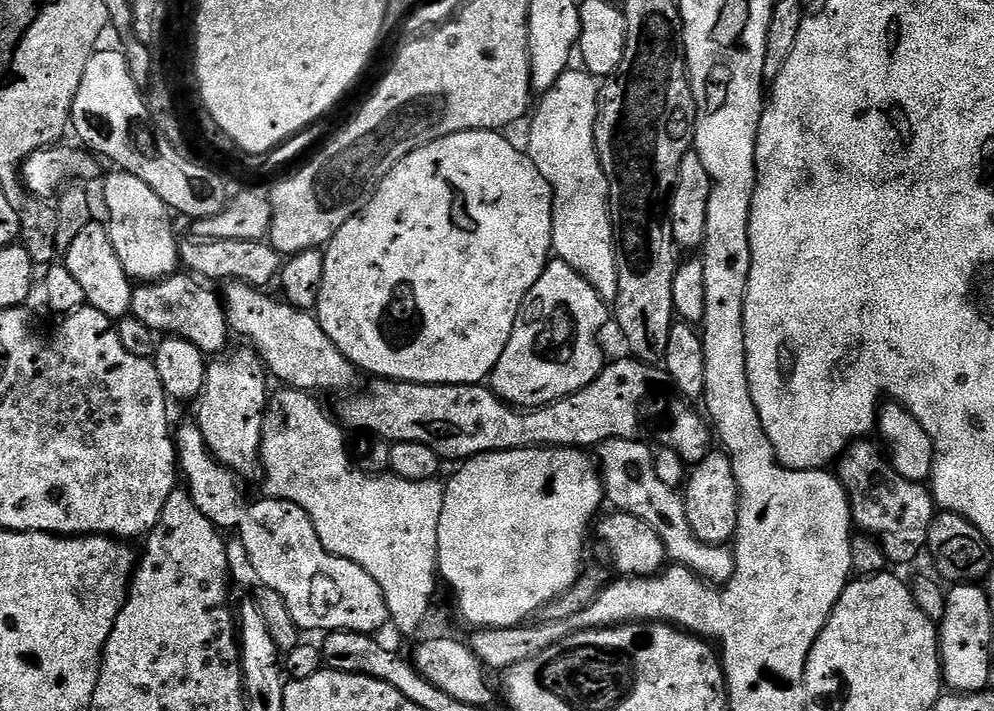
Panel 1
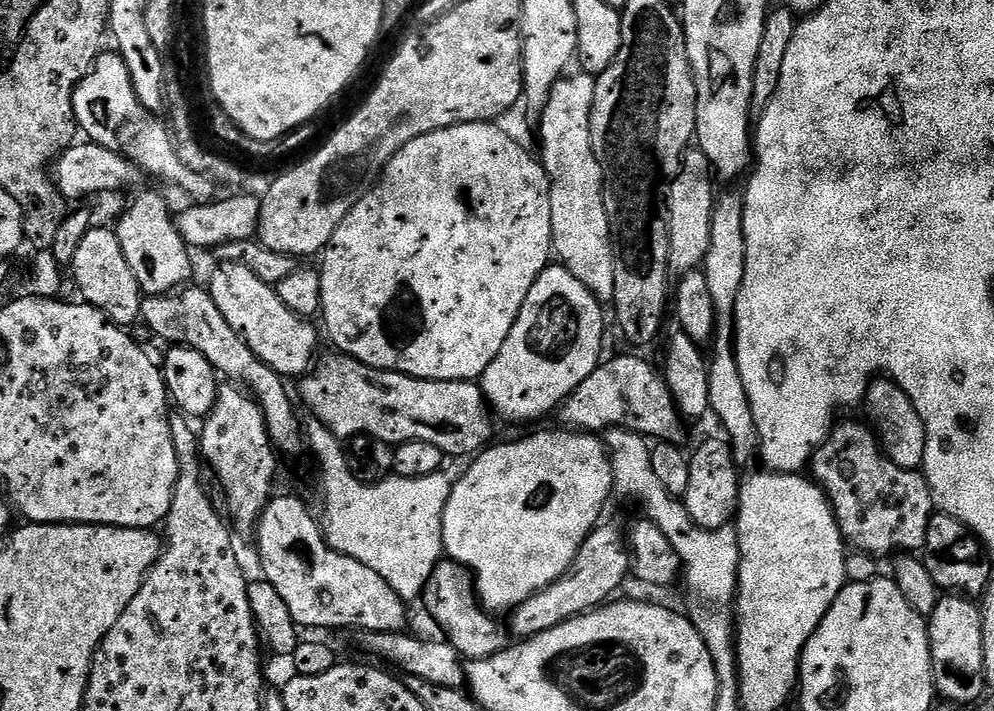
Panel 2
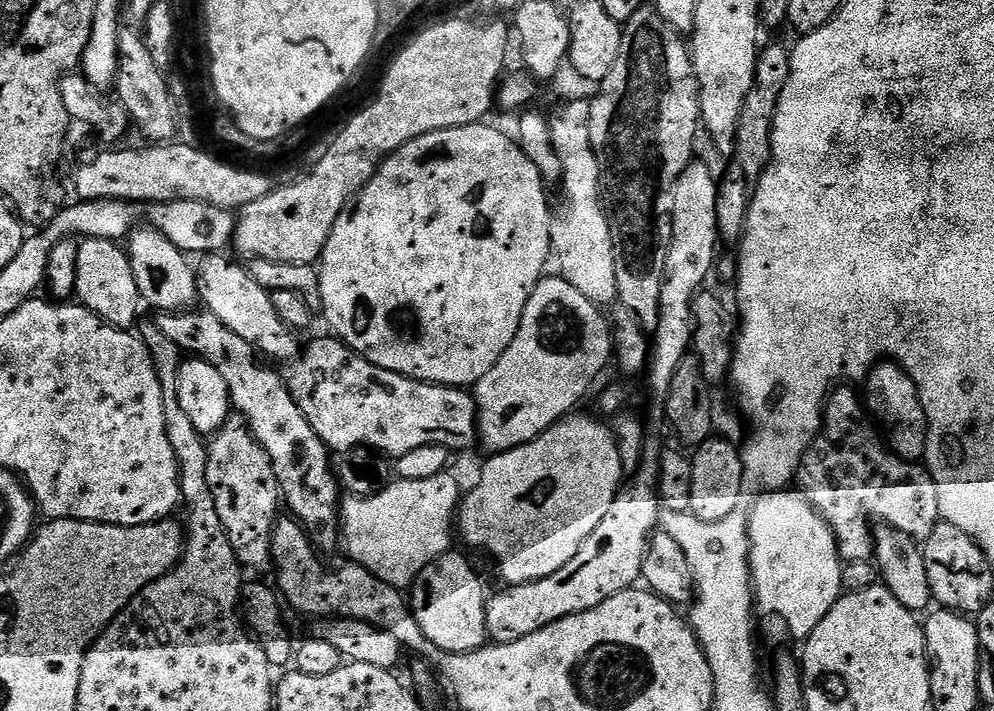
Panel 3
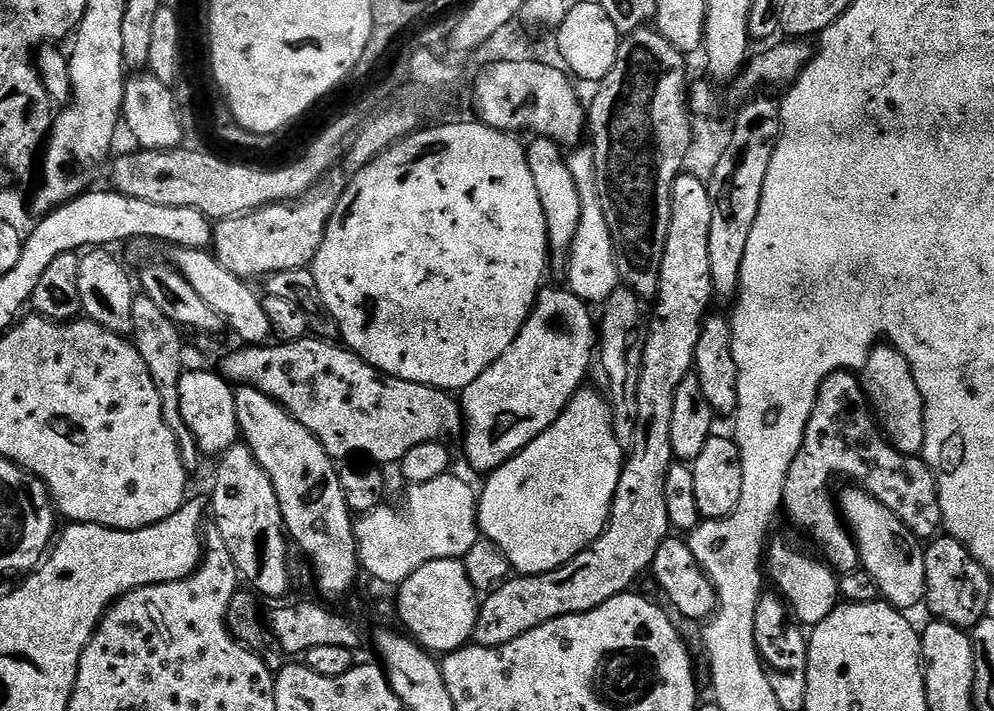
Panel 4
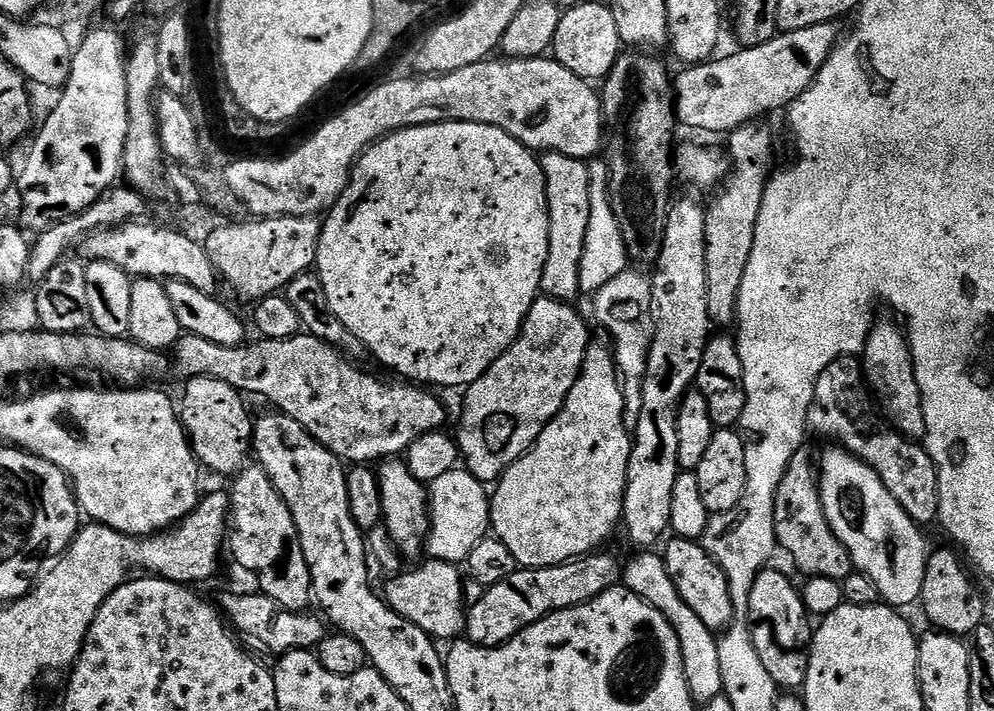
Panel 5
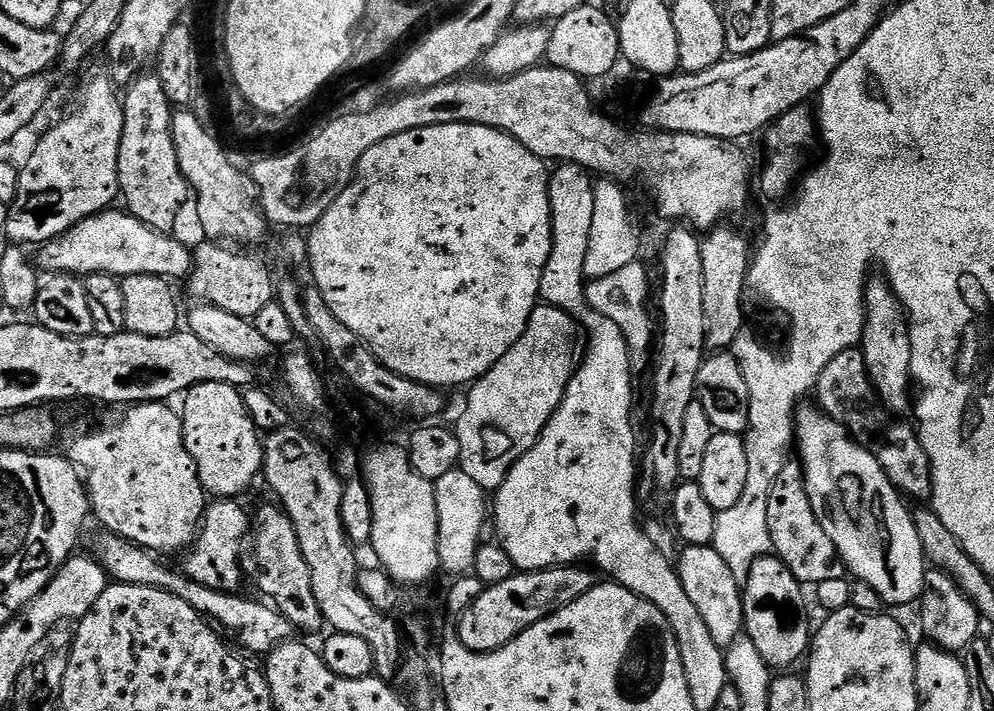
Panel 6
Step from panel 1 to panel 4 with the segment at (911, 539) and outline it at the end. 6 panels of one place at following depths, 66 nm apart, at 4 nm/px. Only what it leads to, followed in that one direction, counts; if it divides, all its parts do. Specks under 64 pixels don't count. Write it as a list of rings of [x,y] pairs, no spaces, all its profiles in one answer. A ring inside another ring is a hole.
[[[845,370],[842,372],[835,372],[826,377],[820,387],[820,393],[818,398],[814,402],[814,410],[812,411],[812,417],[806,428],[806,434],[802,438],[802,446],[798,450],[798,454],[794,454],[794,462],[790,464],[790,474],[786,474],[786,486],[784,487],[784,503],[782,505],[783,515],[788,515],[788,520],[796,528],[801,528],[814,543],[820,544],[819,555],[823,557],[829,568],[837,574],[843,574],[846,572],[855,572],[861,567],[860,551],[856,545],[856,539],[853,538],[851,532],[848,531],[848,525],[844,523],[839,511],[838,500],[834,495],[832,496],[832,476],[880,476],[880,489],[878,489],[878,495],[880,501],[888,507],[895,516],[902,521],[902,523],[909,528],[914,535],[916,535],[921,541],[928,542],[933,539],[941,531],[944,519],[942,518],[942,510],[940,509],[940,488],[936,484],[936,473],[928,467],[926,461],[920,456],[907,456],[898,451],[893,444],[888,441],[888,437],[880,431],[880,425],[874,419],[872,409],[868,402],[868,395],[864,392],[864,388],[860,385],[860,377],[855,371]]]

